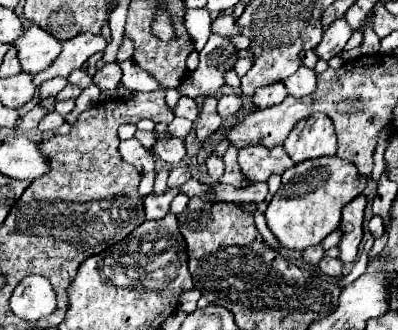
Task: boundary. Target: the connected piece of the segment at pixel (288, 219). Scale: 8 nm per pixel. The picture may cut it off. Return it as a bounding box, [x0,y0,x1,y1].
[268,155,366,249]

